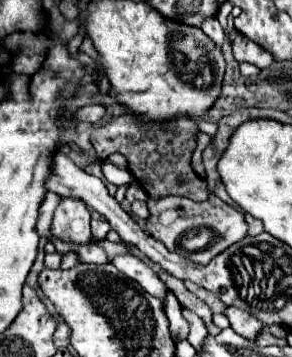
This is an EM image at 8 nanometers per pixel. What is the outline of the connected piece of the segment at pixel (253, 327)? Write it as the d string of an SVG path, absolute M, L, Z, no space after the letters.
M227 307L225 315L231 321L231 329L245 339L255 341L257 335L263 331L263 325L259 323L259 319L253 319L253 315L249 315L247 311L241 311L237 307Z

